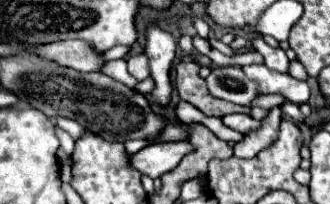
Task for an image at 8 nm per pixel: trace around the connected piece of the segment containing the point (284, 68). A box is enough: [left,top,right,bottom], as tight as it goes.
[252,35,290,73]

